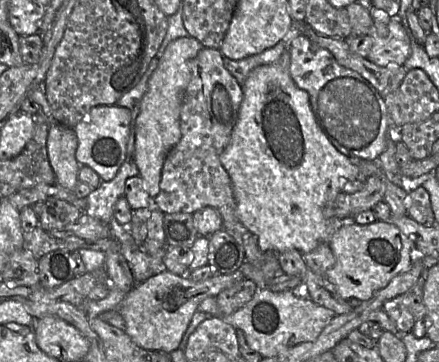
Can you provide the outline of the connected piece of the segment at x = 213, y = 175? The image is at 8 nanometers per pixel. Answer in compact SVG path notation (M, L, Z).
M204 47L190 63L191 78L180 113L181 138L166 156L160 191L153 203L164 214L193 214L204 207L215 208L222 216L223 230L243 246L245 261L260 267L265 254L259 249L256 237L238 219L232 183L220 161L230 141L243 100L242 86L225 68L223 58L219 49Z

